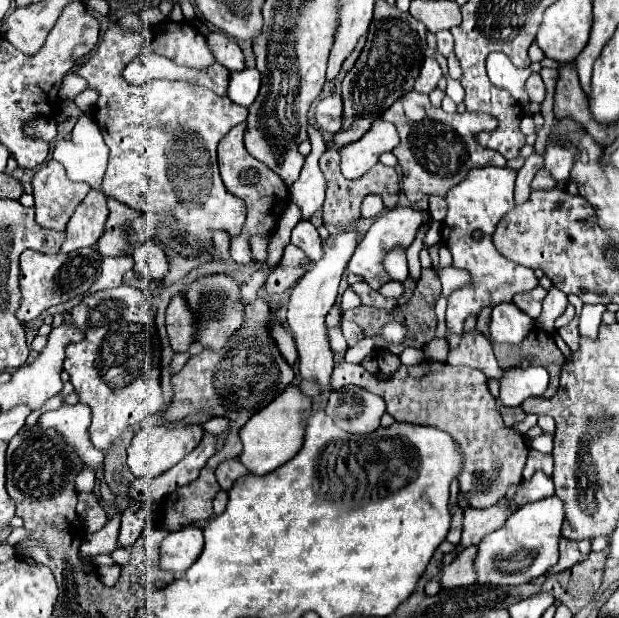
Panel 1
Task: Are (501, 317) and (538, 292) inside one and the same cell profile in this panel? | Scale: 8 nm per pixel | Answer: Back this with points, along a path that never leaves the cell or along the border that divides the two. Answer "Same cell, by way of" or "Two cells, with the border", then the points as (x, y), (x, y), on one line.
Two cells, with the border (512, 302), (519, 309), (521, 309), (523, 313), (526, 313), (529, 317), (531, 317), (531, 319), (535, 320)

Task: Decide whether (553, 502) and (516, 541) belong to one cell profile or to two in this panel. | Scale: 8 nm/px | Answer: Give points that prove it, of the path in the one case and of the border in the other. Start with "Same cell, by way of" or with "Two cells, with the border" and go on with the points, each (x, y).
Same cell, by way of (530, 513)

